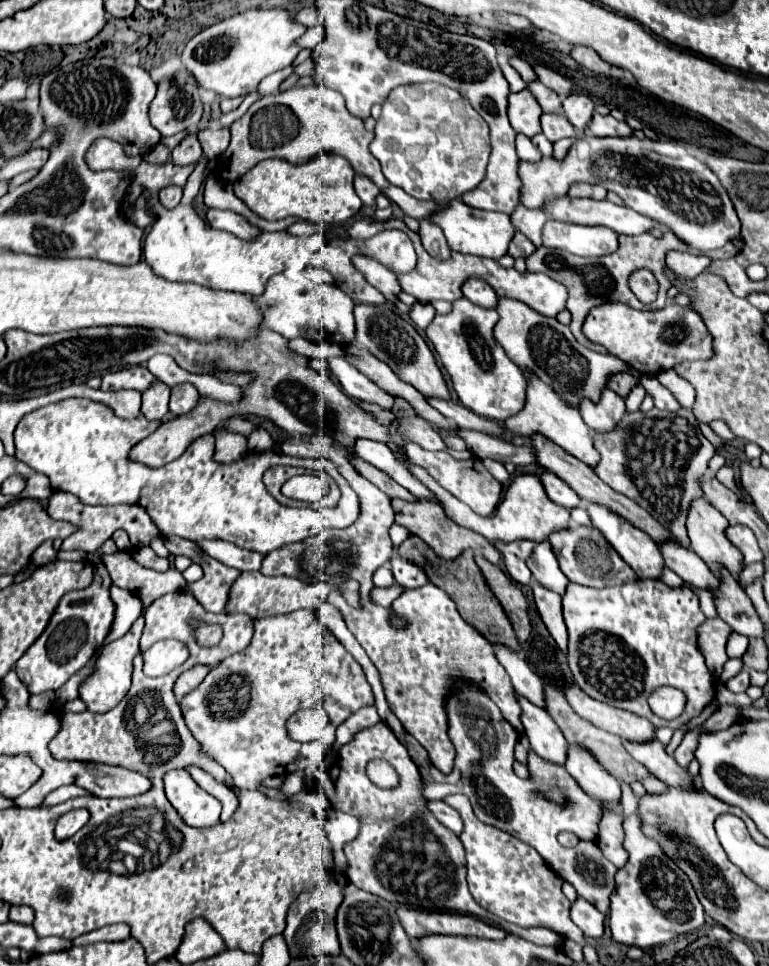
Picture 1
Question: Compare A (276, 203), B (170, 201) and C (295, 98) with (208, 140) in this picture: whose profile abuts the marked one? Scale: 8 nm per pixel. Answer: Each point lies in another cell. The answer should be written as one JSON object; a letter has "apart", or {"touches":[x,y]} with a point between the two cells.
{"A":"apart","B":"apart","C":{"touches":[227,146]}}

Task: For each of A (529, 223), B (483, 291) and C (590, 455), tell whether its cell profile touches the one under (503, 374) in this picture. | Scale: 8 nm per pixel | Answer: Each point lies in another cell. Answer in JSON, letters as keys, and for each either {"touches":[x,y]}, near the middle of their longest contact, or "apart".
{"A":"apart","B":{"touches":[477,305]},"C":{"touches":[526,398]}}

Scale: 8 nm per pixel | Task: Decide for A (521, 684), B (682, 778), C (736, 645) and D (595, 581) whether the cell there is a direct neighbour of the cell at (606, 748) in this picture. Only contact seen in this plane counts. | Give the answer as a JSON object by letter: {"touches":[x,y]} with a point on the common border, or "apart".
{"A":{"touches":[545,697]},"B":{"touches":[643,765]},"C":"apart","D":"apart"}

